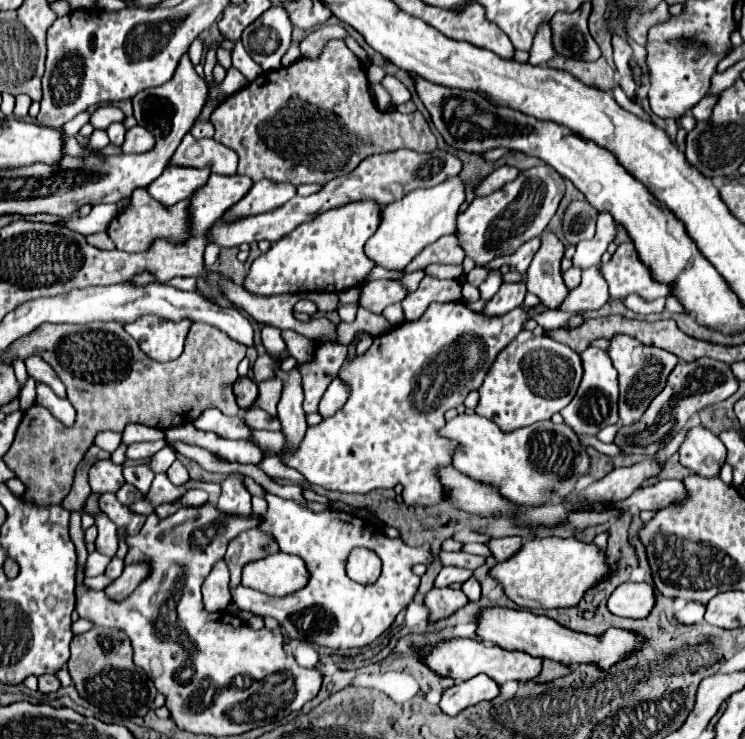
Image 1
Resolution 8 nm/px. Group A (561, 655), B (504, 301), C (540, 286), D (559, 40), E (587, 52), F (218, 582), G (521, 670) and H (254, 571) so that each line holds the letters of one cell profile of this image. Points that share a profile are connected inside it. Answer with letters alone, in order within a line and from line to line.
A
B
C
D E
F
G
H

